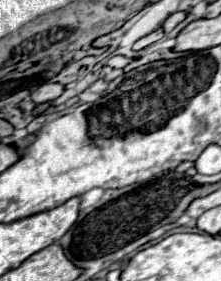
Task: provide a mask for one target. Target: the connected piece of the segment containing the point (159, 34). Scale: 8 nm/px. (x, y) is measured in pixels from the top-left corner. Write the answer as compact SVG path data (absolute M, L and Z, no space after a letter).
M158 28L158 30L154 30L152 34L148 34L148 36L140 38L132 48L134 48L136 52L140 52L140 50L144 50L146 46L150 46L150 44L154 44L154 42L158 42L158 40L162 40L162 38L164 38L164 30L162 30L162 28Z

